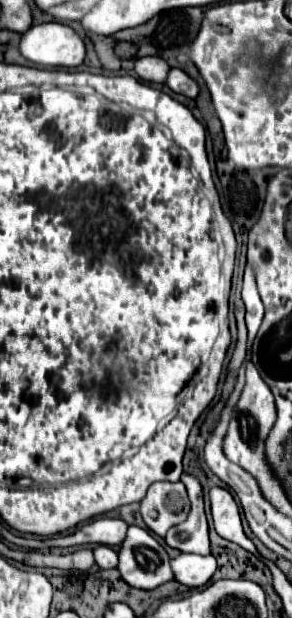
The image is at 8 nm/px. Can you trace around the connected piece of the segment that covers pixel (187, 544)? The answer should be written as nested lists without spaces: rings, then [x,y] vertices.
[[[183,474],[181,482],[187,486],[187,492],[189,492],[191,514],[189,514],[189,518],[183,524],[173,526],[167,532],[165,542],[171,548],[177,548],[181,552],[207,556],[207,554],[211,554],[211,548],[209,548],[207,518],[205,518],[205,510],[203,510],[203,488],[201,488],[201,482],[195,476],[191,476],[191,474]]]

